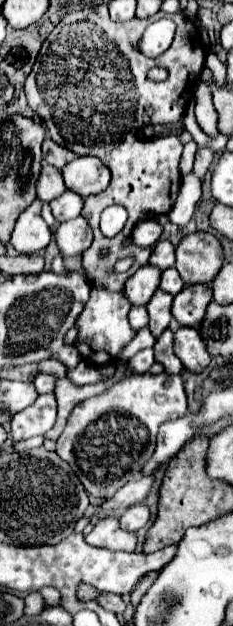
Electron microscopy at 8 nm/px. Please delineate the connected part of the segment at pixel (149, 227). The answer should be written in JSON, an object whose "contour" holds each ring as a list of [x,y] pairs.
{"contour":[[[148,219],[148,221],[142,221],[142,223],[134,229],[132,237],[134,237],[134,243],[136,243],[138,247],[150,247],[152,243],[156,243],[156,241],[160,239],[160,233],[162,233],[162,227],[160,227],[156,221]]]}

